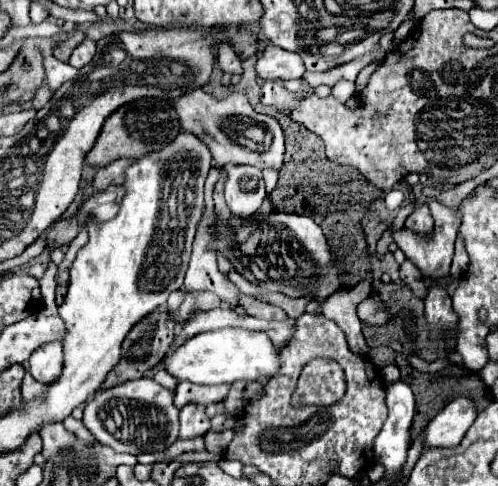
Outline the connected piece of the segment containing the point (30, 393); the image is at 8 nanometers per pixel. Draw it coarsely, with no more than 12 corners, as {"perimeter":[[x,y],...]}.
{"perimeter":[[27,372],[23,378],[23,400],[41,400],[45,384],[33,380]]}

